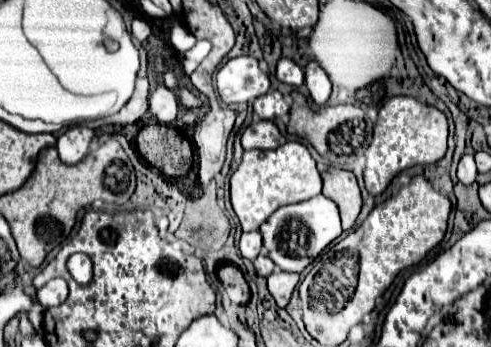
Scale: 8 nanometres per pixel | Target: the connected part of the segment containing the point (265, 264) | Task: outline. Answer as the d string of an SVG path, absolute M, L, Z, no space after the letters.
M265 249L259 253L259 257L253 261L253 265L255 265L257 275L261 275L261 277L269 277L271 271L273 271L273 267L275 267L273 261L267 257L267 251Z

